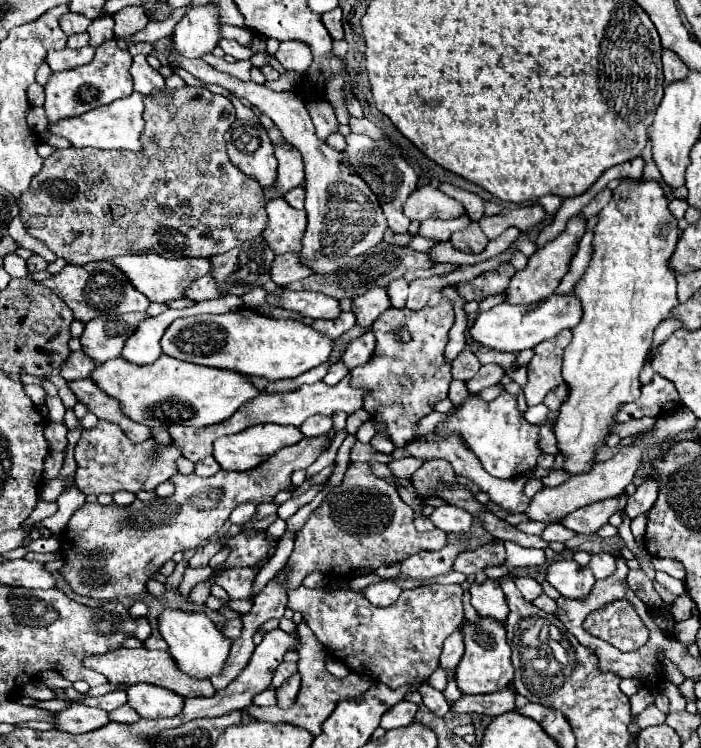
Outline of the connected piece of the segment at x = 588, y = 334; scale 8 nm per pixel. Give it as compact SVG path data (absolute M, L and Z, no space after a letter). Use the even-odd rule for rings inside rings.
M622 180L614 190L612 200L598 214L598 224L592 234L592 258L582 278L574 284L574 294L582 304L582 320L572 330L572 342L564 348L562 358L562 378L568 386L568 396L552 426L558 454L564 456L562 470L570 476L592 470L600 442L606 440L610 426L616 422L614 416L618 414L618 408L640 396L638 374L646 362L654 328L660 320L668 318L672 308L678 304L676 278L668 266L668 258L674 252L680 230L676 218L668 210L668 200L658 180Z

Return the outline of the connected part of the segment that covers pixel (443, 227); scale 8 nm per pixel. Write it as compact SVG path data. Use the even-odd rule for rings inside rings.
M460 216L460 218L454 218L454 220L440 220L440 218L430 218L430 220L424 220L418 228L418 236L424 236L424 238L430 238L430 240L450 240L450 234L456 232L456 230L462 230L468 226L468 220L466 216Z

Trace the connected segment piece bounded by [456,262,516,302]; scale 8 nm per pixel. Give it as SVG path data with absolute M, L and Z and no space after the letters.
M504 262L500 264L498 268L494 270L488 270L488 272L482 272L480 276L476 276L474 280L470 282L460 282L456 284L456 290L458 294L470 302L470 300L476 300L476 302L482 302L484 298L488 296L494 296L494 294L500 294L504 292L504 288L508 286L510 278L514 276L514 266L510 262Z

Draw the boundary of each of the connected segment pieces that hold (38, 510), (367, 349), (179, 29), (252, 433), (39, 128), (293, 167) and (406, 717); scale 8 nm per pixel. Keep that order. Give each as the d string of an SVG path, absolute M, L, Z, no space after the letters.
M38 502L38 506L34 508L34 514L26 520L26 524L22 524L22 528L24 530L32 530L38 522L42 522L44 518L48 518L48 516L52 516L56 512L56 502Z
M364 332L360 338L352 340L346 348L346 352L342 354L342 362L346 364L348 370L360 366L360 364L366 364L370 358L372 358L372 352L374 352L374 334L372 332Z
M208 2L192 8L174 30L172 50L184 58L202 58L212 52L220 40L218 34L218 8Z
M256 424L250 426L238 434L232 436L222 436L214 442L214 458L220 464L222 470L234 470L234 472L248 472L254 470L256 464L268 460L274 452L278 452L280 448L298 444L302 440L302 432L298 428L290 428L290 426L280 426L280 424Z
M30 108L28 110L28 124L34 132L42 134L48 128L48 120L46 120L46 112L44 108Z
M276 146L276 160L278 160L278 188L282 194L296 188L304 182L304 162L302 154L296 152L296 148L282 148Z
M402 700L402 702L394 704L394 706L382 716L380 726L382 726L384 730L394 730L394 728L408 726L408 724L414 722L414 714L416 714L416 710L418 710L416 704Z

